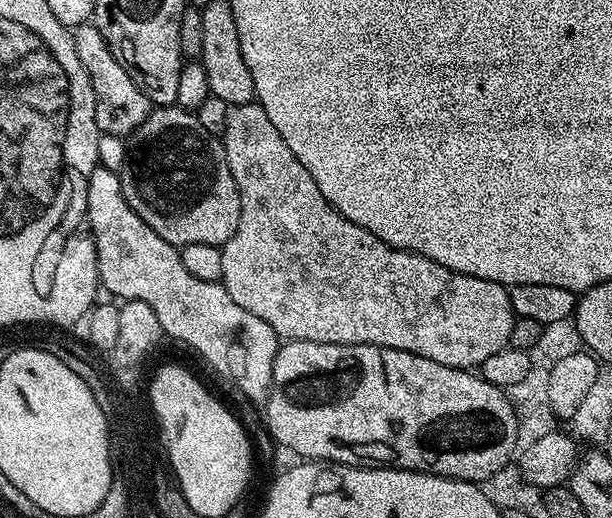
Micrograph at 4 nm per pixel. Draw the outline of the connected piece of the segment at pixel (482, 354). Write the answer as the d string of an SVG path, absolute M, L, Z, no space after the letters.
M257 101L245 103L239 107L230 107L226 118L226 130L221 136L221 141L223 147L226 148L228 169L232 169L232 177L236 181L236 189L240 193L240 225L232 238L221 246L224 269L220 282L226 288L228 297L232 297L232 301L236 301L236 305L248 309L248 313L260 317L260 321L268 321L268 325L272 325L272 329L278 334L279 340L299 339L317 343L376 345L388 349L411 351L420 357L428 357L428 361L436 361L440 365L463 369L481 368L482 363L488 361L488 357L492 357L492 353L500 353L508 346L516 316L510 304L510 292L507 288L496 281L484 281L480 277L456 273L423 255L417 255L411 251L401 251L399 247L390 247L384 241L380 241L380 237L368 233L368 229L360 229L360 225L348 221L348 217L341 215L324 197L324 193L320 193L320 189L316 189L316 181L312 181L308 169L304 169L304 165L300 165L300 161L296 161L292 149L288 149L288 145L284 145L284 137L280 137L280 133L276 133L276 125L272 125L268 113L264 113L264 109Z

